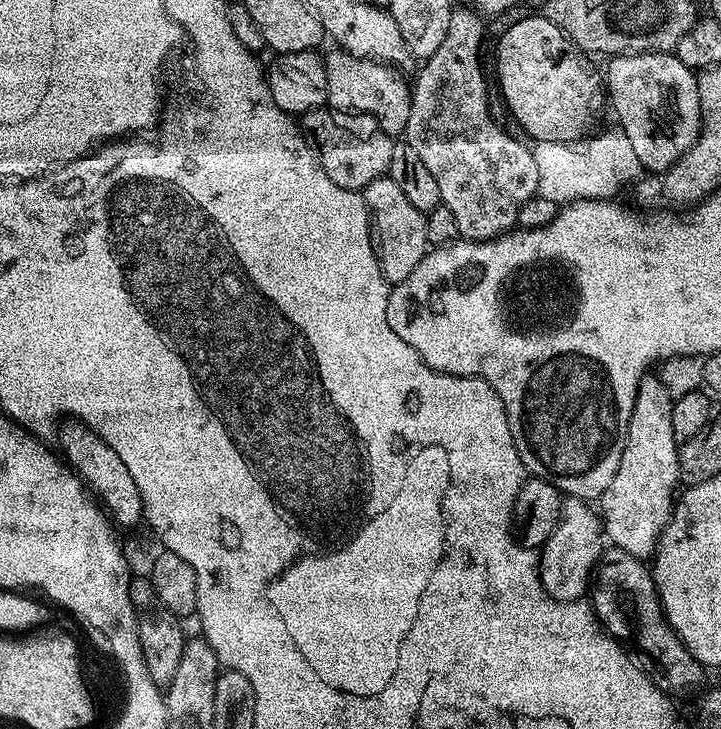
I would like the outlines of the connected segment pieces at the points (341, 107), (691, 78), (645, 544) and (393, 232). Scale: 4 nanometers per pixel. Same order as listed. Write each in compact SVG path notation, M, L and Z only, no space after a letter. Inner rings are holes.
M343 50L335 51L324 56L327 103L337 113L365 112L366 115L373 116L380 123L379 131L388 136L396 138L403 134L406 130L406 122L410 118L412 105L412 89L409 81L404 81L396 73L399 71L391 64L366 60L363 56L352 56Z
M636 52L632 56L613 56L607 61L606 96L610 108L620 119L619 131L630 138L638 162L649 172L663 174L690 148L700 133L700 99L698 98L697 73L688 68L672 52Z
M646 374L640 379L622 462L616 464L614 478L598 500L605 537L626 554L639 558L648 558L655 553L656 544L672 517L678 496L676 484L681 483L680 450L674 438L674 426L670 426L672 401L659 375Z
M386 174L362 189L362 203L368 208L372 248L376 251L378 266L389 285L401 284L406 278L410 278L414 266L418 266L418 262L422 262L422 258L430 250L426 234L427 215L418 210L418 206L413 206L406 194L402 194L398 182L394 182Z

